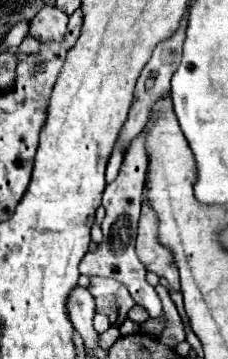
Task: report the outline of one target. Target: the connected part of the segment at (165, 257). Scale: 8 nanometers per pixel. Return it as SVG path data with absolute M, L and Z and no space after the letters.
M145 199L137 233L137 257L149 271L157 273L167 281L169 291L179 291L179 273L173 253L159 243L157 229L159 229L159 219L153 207Z

